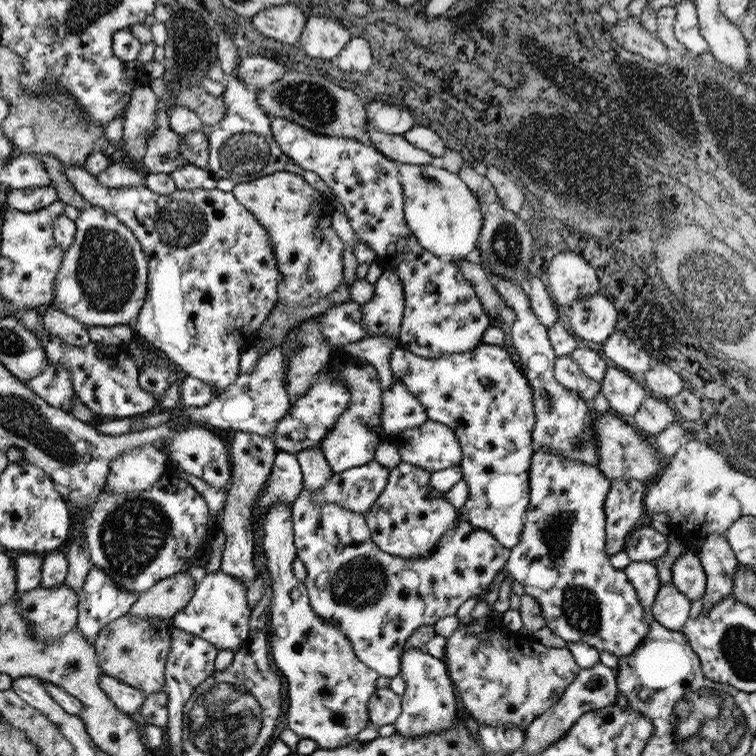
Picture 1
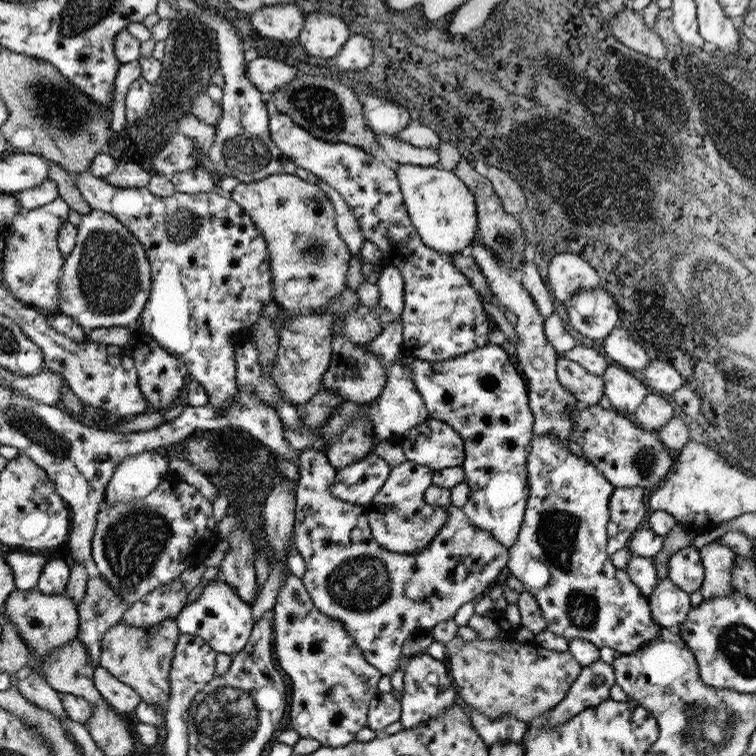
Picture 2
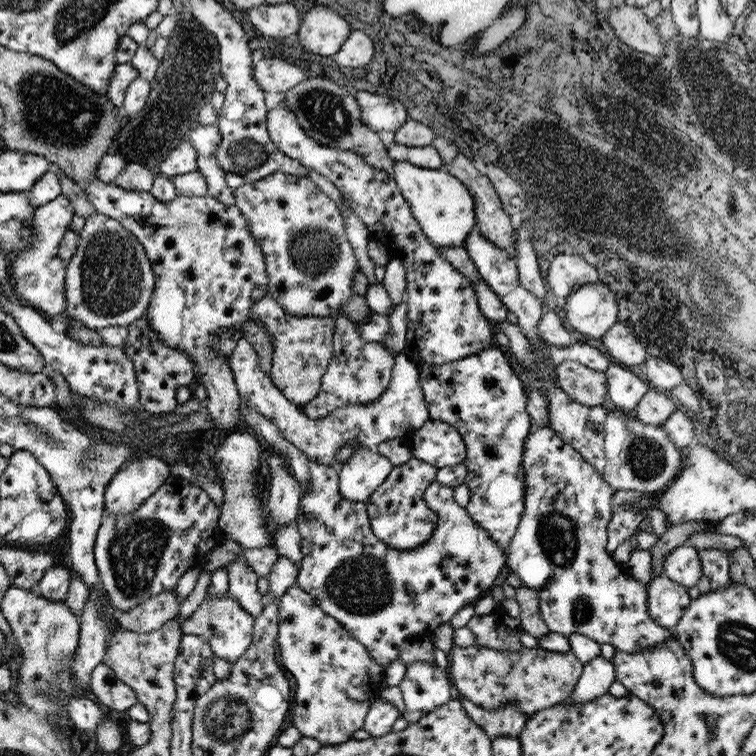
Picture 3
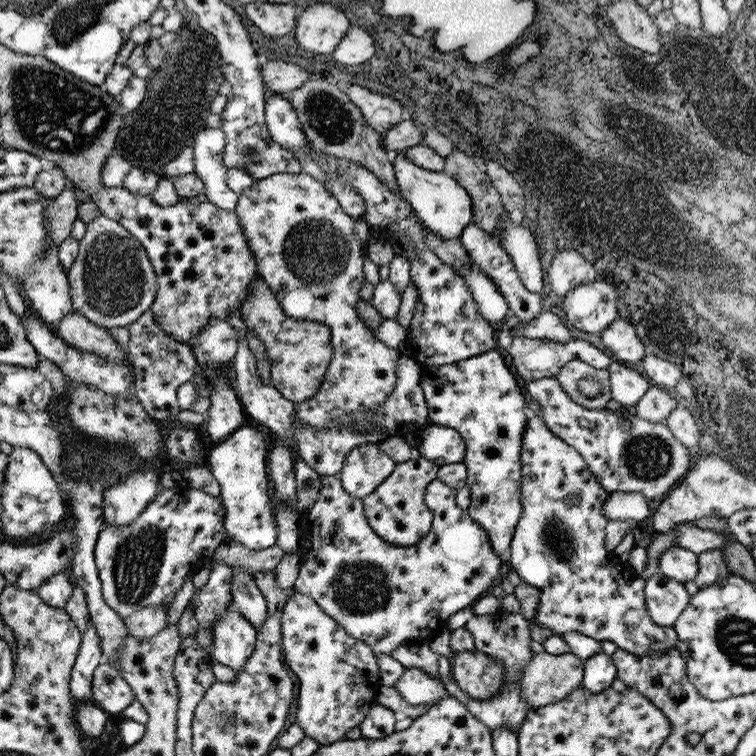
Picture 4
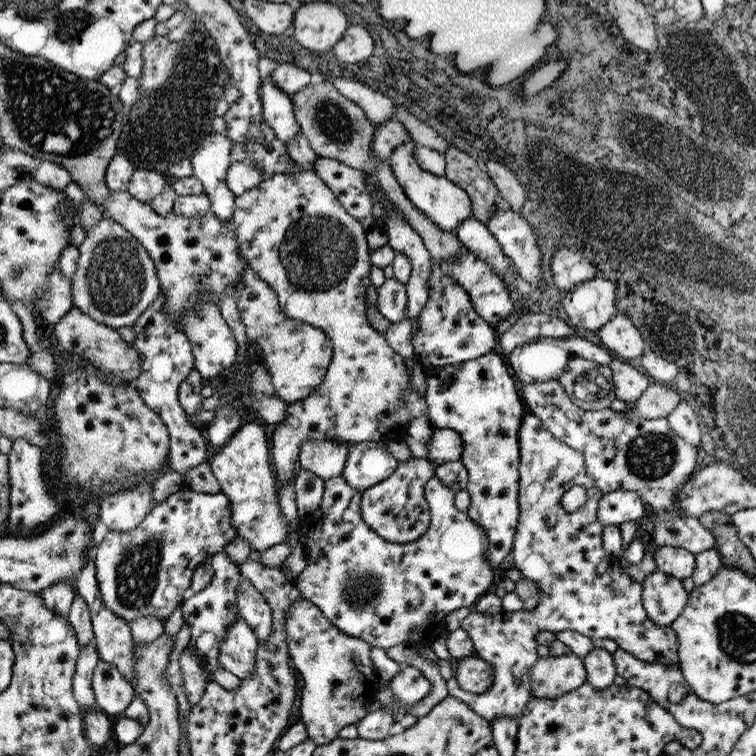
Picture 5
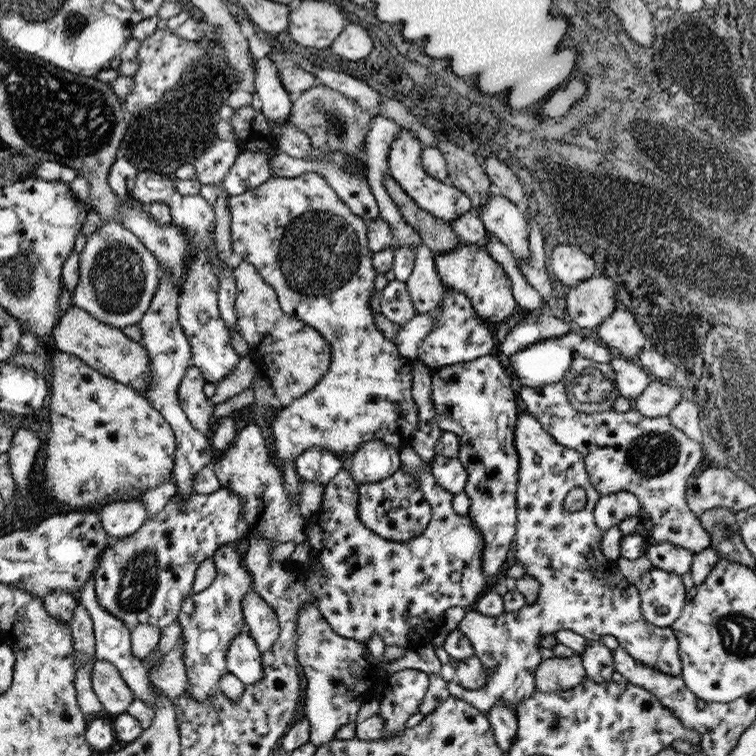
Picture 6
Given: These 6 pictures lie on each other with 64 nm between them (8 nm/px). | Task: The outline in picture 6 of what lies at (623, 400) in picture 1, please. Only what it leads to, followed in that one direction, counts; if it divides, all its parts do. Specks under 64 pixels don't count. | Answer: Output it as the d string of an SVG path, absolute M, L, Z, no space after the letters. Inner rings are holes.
M617 356L615 360L609 362L609 366L615 370L613 388L619 392L619 396L623 396L623 398L627 398L627 400L633 402L649 386L647 384L649 382L647 374L633 360Z

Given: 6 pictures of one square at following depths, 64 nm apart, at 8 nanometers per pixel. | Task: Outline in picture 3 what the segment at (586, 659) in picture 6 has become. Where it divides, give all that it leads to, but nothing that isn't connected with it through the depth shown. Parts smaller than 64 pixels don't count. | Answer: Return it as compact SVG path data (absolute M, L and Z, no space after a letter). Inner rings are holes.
M593 658L583 666L583 676L579 676L579 684L575 684L575 690L565 700L571 706L581 706L601 694L607 694L607 688L615 682L615 670L611 666L611 660L605 658Z

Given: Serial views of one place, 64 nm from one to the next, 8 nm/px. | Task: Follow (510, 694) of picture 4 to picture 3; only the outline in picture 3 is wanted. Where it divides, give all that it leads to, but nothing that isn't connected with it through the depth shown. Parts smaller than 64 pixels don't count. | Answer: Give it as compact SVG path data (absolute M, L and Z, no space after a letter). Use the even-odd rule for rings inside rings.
M473 616L467 622L467 630L475 634L475 646L487 650L507 650L517 652L521 650L519 636L523 632L519 618L495 618L489 616ZM461 696L459 700L465 712L471 716L471 720L483 728L483 732L487 734L487 740L491 742L495 736L511 736L517 740L519 732L523 732L527 724L527 716L515 704L503 704L495 710L485 710Z

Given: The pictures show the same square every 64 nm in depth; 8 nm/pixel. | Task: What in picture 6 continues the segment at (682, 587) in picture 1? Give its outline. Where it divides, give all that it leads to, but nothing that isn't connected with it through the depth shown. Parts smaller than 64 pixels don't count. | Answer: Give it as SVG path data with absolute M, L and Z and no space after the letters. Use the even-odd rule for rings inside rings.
M653 540L647 546L645 556L653 564L653 568L675 572L679 576L689 572L691 558L693 558L693 554L687 548L675 546L671 542L653 542Z

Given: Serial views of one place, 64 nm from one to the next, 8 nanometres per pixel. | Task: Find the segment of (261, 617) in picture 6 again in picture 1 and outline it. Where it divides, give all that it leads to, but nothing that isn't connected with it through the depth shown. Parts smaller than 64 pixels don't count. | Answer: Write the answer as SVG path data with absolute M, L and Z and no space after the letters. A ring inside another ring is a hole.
M235 432L235 436L229 440L229 452L233 460L233 470L231 470L231 488L225 498L225 506L221 508L217 530L225 534L225 548L221 552L221 572L235 576L241 584L249 586L255 580L255 568L253 568L253 532L251 532L251 512L253 512L253 500L257 492L263 488L267 482L277 448L275 444L261 434L253 432Z

